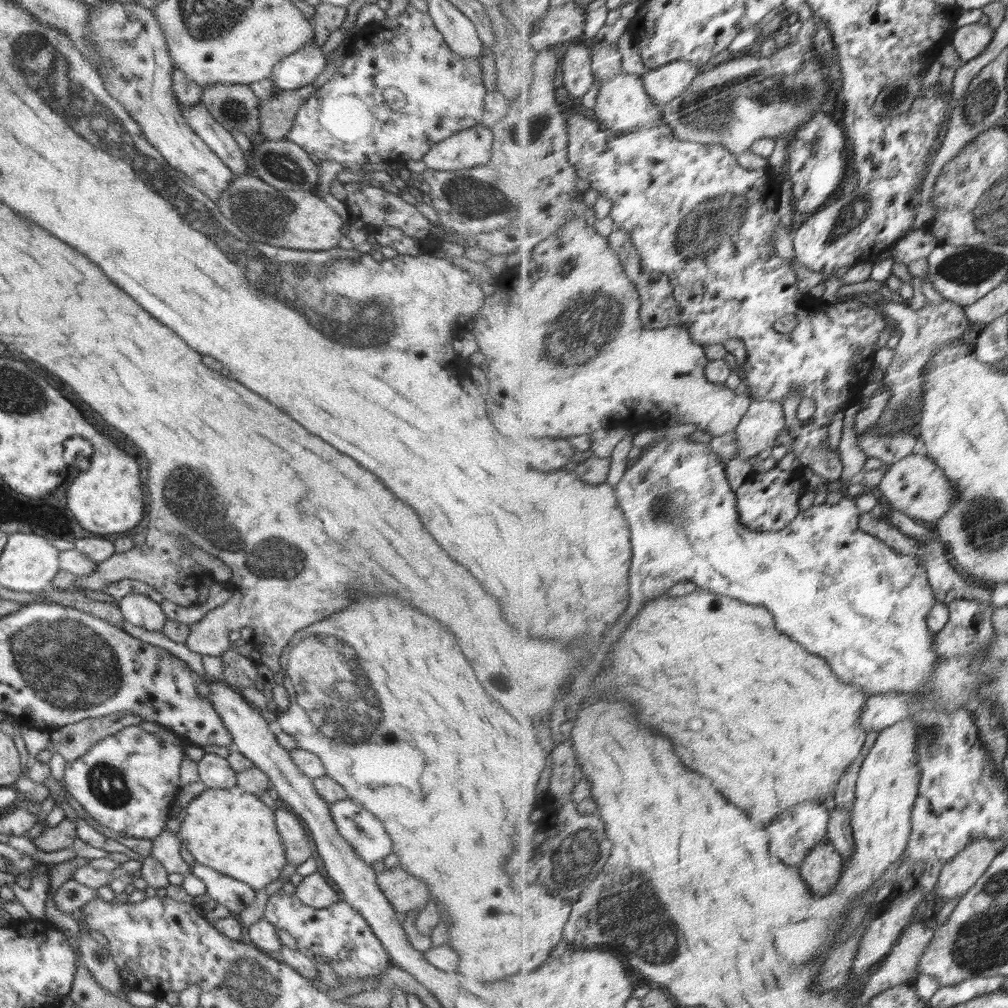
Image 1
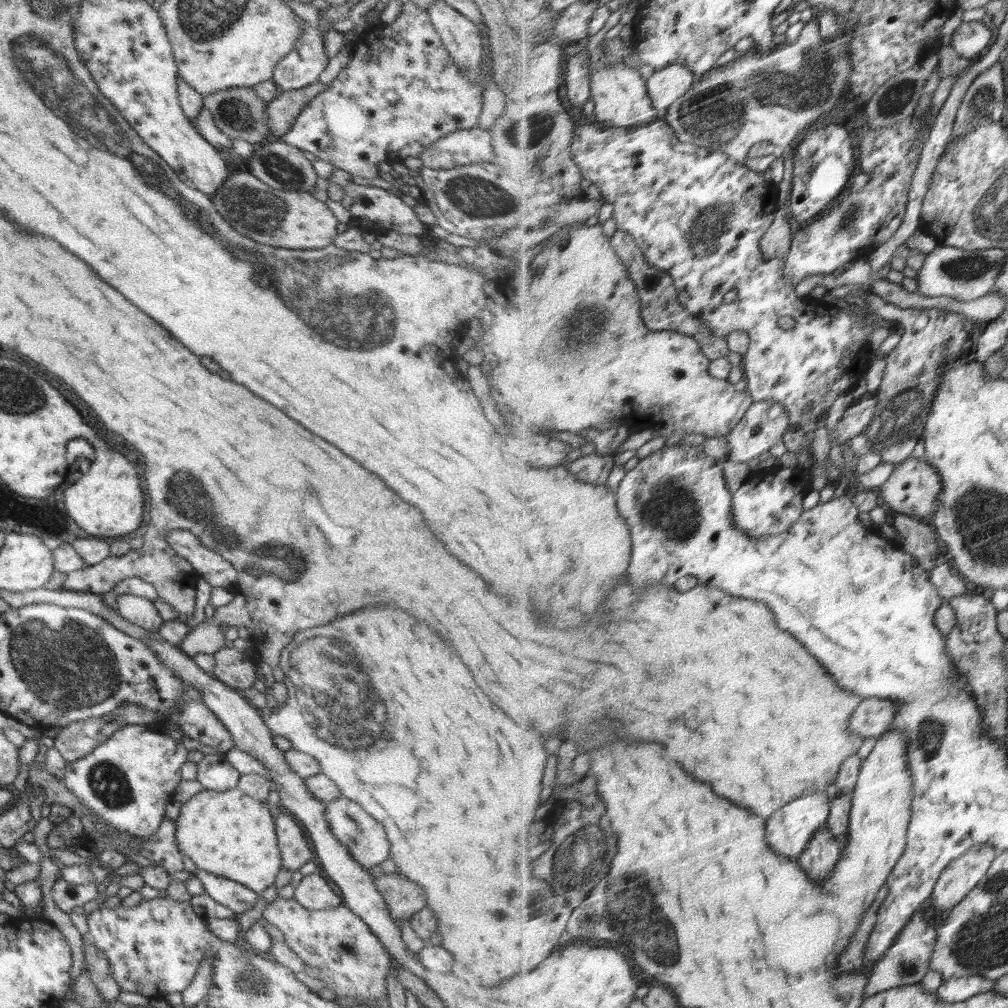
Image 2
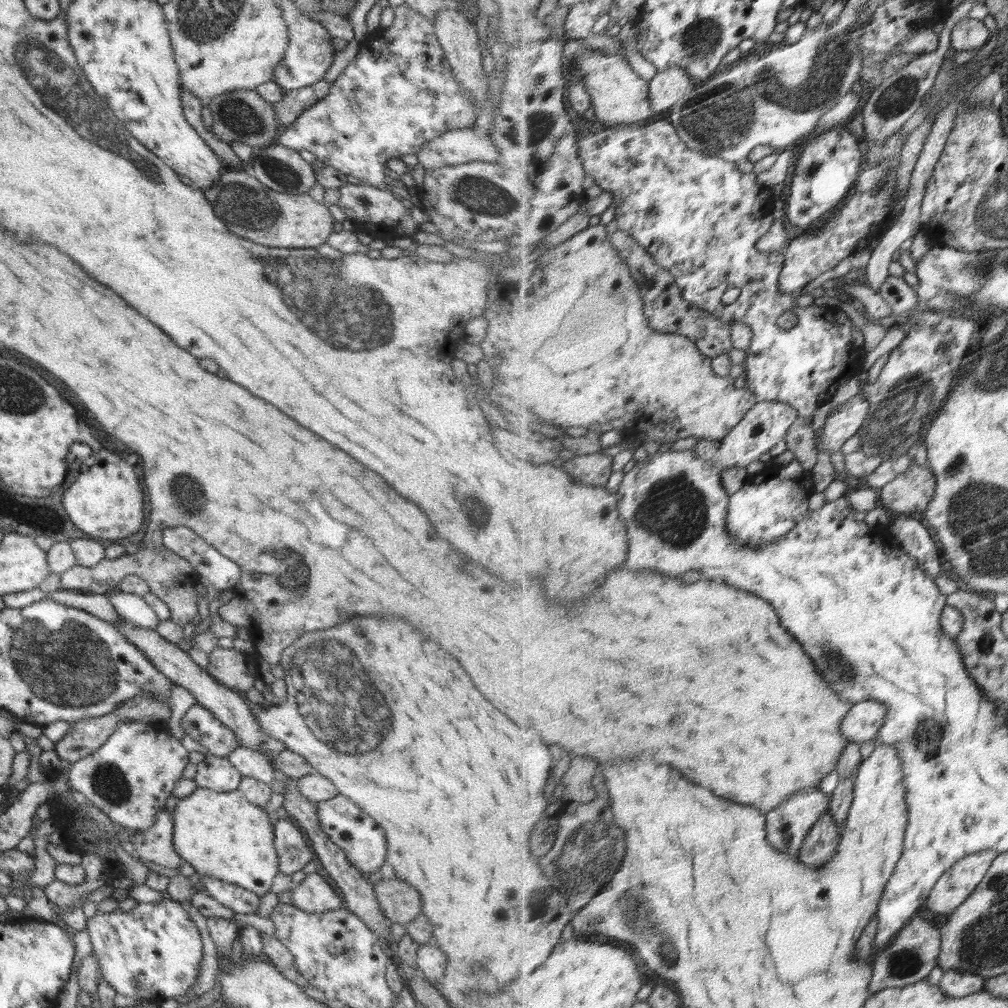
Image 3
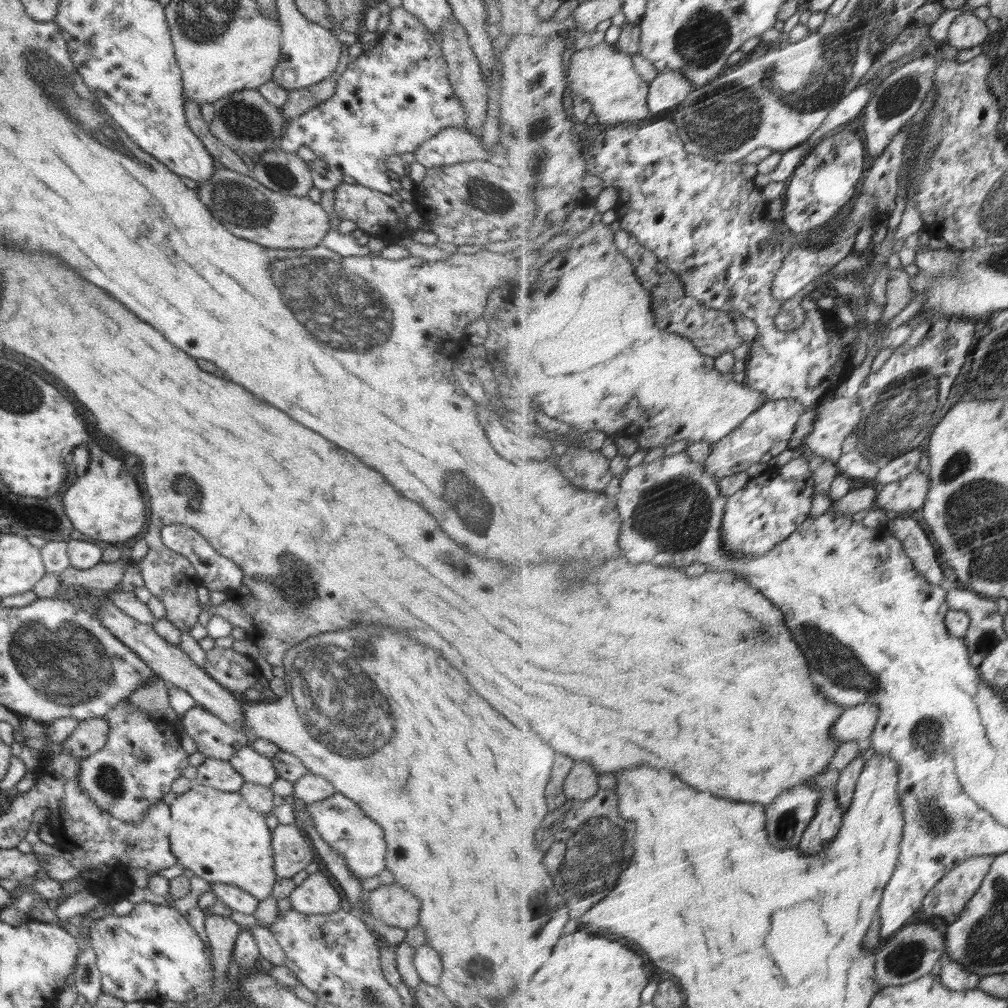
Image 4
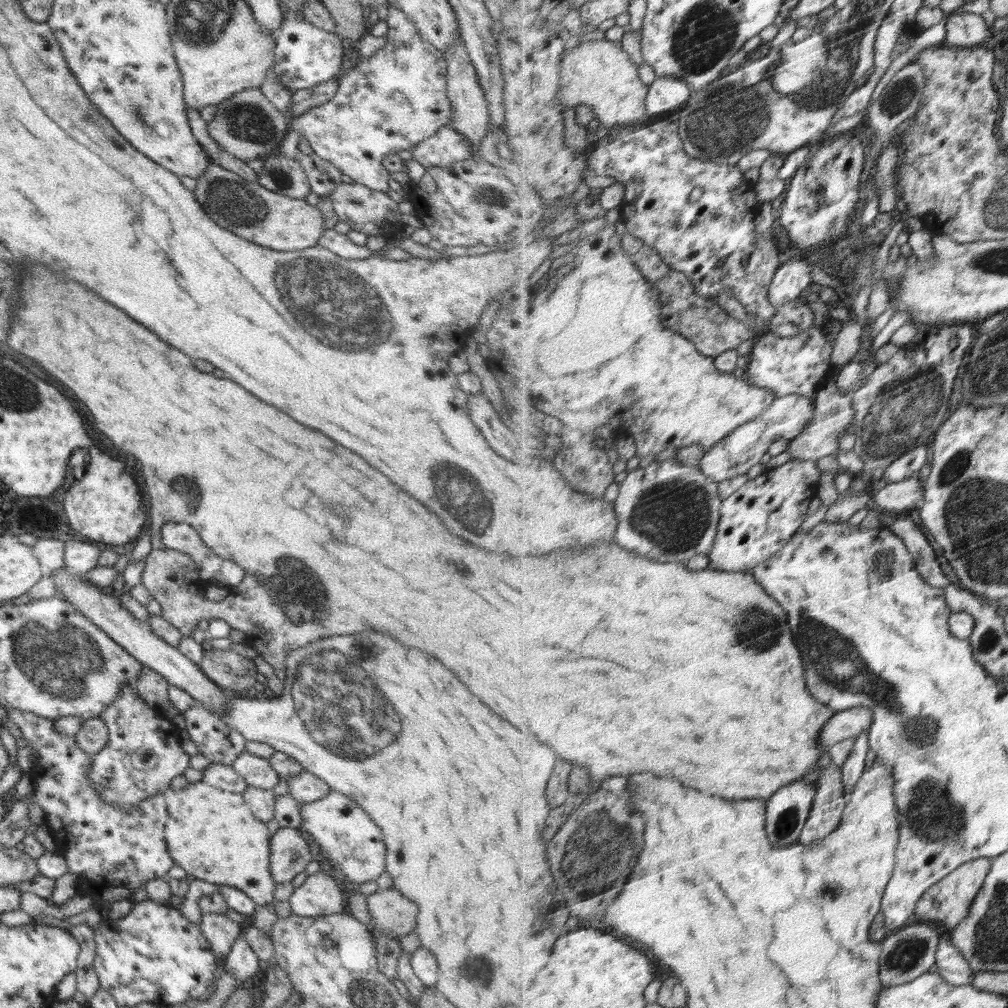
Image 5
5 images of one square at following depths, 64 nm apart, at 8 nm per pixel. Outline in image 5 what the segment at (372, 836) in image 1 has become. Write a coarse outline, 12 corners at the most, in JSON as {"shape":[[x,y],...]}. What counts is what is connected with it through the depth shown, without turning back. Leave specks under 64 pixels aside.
{"shape":[[345,794],[300,804],[300,830],[350,884],[385,872],[381,828]]}

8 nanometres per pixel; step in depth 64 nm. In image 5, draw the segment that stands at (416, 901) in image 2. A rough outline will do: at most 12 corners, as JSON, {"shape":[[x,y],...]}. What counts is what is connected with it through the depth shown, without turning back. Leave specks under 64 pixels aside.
{"shape":[[398,889],[366,898],[376,928],[399,938],[415,930],[419,908]]}

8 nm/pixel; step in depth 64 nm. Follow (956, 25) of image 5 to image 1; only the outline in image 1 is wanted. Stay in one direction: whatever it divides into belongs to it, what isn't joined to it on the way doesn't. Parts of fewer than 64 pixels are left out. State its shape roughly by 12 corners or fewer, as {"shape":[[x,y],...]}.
{"shape":[[977,23],[964,25],[951,42],[964,62],[978,58],[996,31]]}

